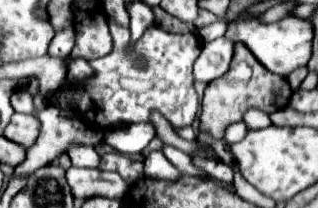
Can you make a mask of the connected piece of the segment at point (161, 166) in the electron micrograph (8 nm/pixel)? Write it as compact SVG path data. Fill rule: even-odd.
M160 150L150 152L146 156L146 160L144 160L144 174L146 174L146 178L168 180L168 182L178 182L182 178L182 172L174 164L170 164Z

